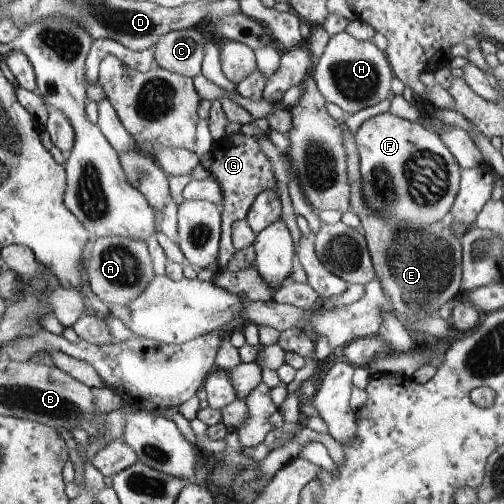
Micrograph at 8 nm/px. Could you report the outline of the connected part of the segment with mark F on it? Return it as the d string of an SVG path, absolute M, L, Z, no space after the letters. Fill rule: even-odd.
M385 112L365 120L355 134L359 148L363 192L369 208L383 216L390 225L427 227L436 224L450 212L455 203L460 183L460 168L449 150L441 143L437 133L425 130L421 125L402 120Z

